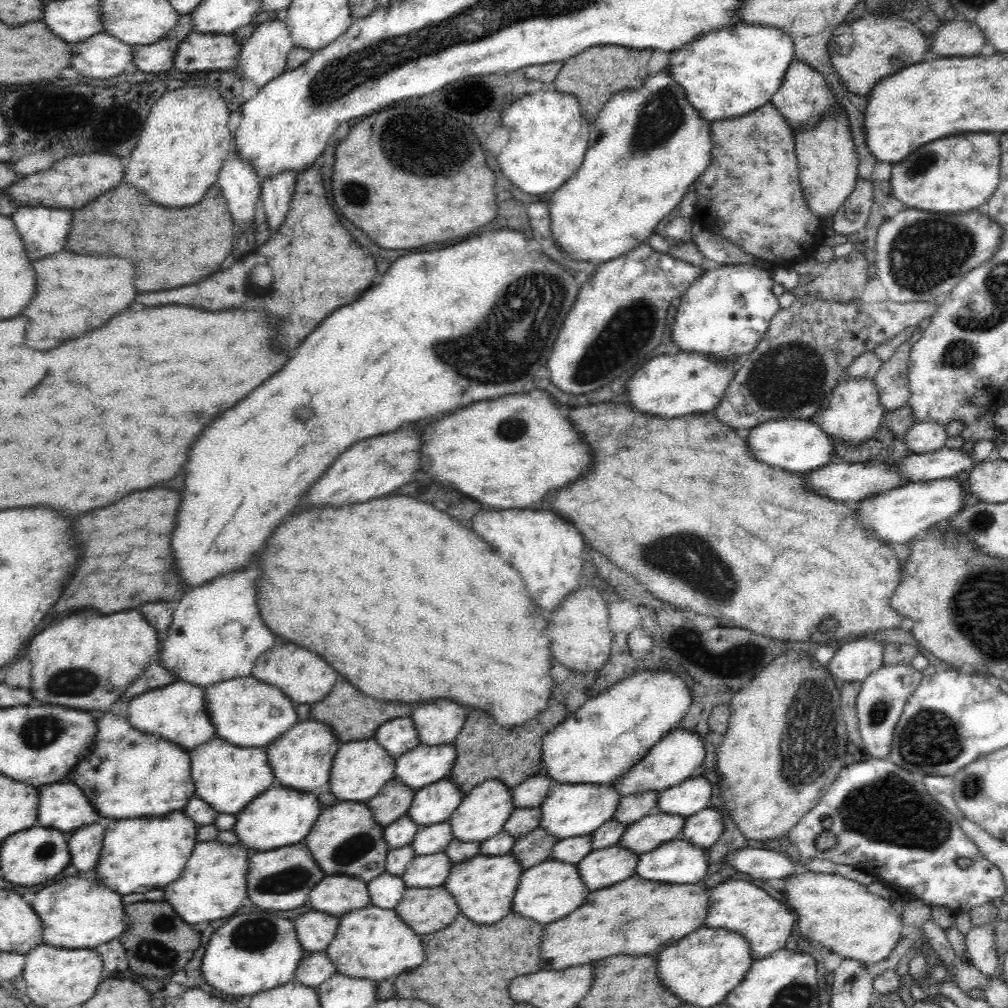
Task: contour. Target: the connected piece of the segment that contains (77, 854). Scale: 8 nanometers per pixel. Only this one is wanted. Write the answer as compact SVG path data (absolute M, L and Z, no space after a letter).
M92 822L66 834L70 864L76 867L76 871L92 870L98 864L104 834L104 828L100 824L104 822Z

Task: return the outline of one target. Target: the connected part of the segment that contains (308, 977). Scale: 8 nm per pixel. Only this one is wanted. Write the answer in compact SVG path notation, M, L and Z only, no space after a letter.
M324 952L308 953L300 958L293 980L315 988L334 974L334 964L330 962Z

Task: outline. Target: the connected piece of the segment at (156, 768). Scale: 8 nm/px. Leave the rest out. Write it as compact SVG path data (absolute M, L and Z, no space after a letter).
M106 712L96 720L96 737L91 742L90 753L82 756L79 762L71 767L69 774L62 782L74 783L80 791L92 800L94 808L102 818L135 819L142 817L162 817L168 813L182 811L188 802L195 797L194 783L190 776L190 756L173 742L156 736L142 733L128 722L126 716Z

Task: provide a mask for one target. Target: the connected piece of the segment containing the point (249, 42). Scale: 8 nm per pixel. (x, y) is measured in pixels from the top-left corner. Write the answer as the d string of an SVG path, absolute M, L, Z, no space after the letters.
M284 20L260 23L242 45L239 58L244 76L262 88L287 71L287 54L294 47Z

